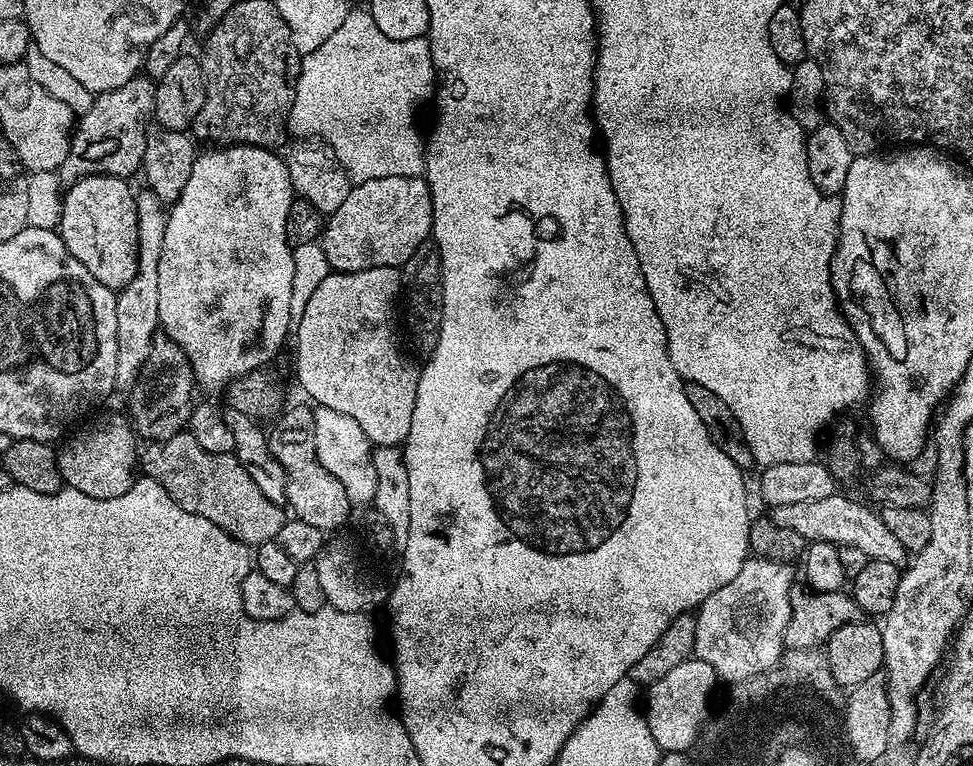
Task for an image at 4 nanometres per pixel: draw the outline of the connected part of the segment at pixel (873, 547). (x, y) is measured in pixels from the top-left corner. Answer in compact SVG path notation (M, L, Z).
M837 494L830 498L818 498L814 502L794 502L791 506L778 506L771 509L770 519L778 526L794 530L794 534L802 534L805 542L821 540L835 544L837 548L858 546L858 550L862 550L862 554L866 554L869 560L903 565L906 549L902 542L898 542L898 537L886 527L879 511L872 508L866 508L843 494Z

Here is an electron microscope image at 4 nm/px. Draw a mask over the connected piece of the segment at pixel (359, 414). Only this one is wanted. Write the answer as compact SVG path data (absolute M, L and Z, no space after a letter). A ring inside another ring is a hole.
M378 266L357 272L329 271L328 276L322 278L318 290L314 290L306 310L302 310L302 320L294 326L296 380L301 390L309 396L307 399L313 405L350 414L350 418L362 426L362 434L366 434L374 446L403 445L410 434L418 394L420 368L404 353L396 337L396 304L398 308L401 292L400 268Z

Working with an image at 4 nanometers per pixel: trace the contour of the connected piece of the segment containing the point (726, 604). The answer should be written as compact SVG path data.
M759 558L745 560L742 570L734 574L734 581L722 590L714 590L710 598L701 602L696 617L696 650L695 659L709 664L721 681L727 677L749 676L753 672L761 675L768 674L768 665L779 660L786 651L784 631L790 622L792 613L792 585L793 565L782 562L770 562Z

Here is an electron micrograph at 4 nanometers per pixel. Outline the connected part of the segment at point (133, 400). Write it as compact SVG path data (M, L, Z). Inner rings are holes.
M160 334L153 339L150 356L152 361L146 370L136 373L135 381L130 388L132 393L128 396L128 410L126 409L127 419L135 435L141 441L144 439L144 442L165 440L185 431L190 420L188 380L190 384L193 379L192 367L188 365L183 350L167 336Z

